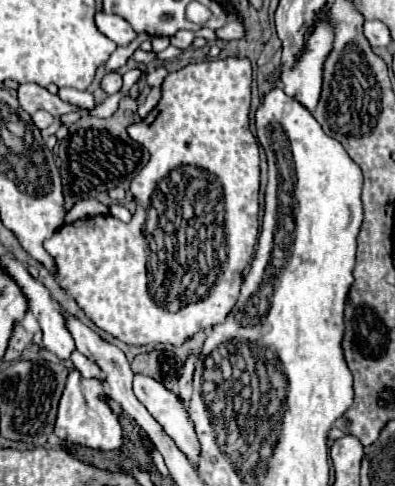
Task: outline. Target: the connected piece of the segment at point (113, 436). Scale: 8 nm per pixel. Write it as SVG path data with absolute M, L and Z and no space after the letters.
M70 370L64 394L60 398L54 434L60 440L64 440L66 444L86 446L86 448L100 450L100 452L120 450L124 446L122 426L120 426L120 420L118 420L116 412L110 408L106 396L108 394L104 390L102 378L84 378L78 370Z

